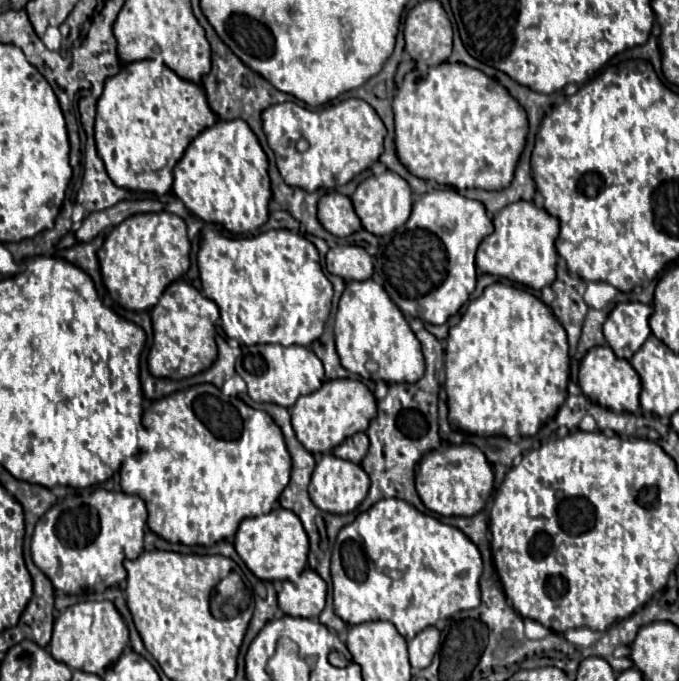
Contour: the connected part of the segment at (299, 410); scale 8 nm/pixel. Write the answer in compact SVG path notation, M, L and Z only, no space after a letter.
M339 378L327 380L319 390L301 396L291 408L291 422L297 440L311 452L331 452L339 442L351 434L365 432L369 422L377 416L377 400L373 392L359 380Z

